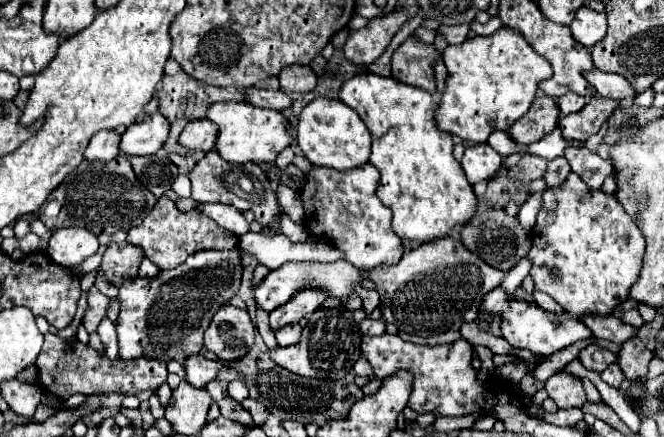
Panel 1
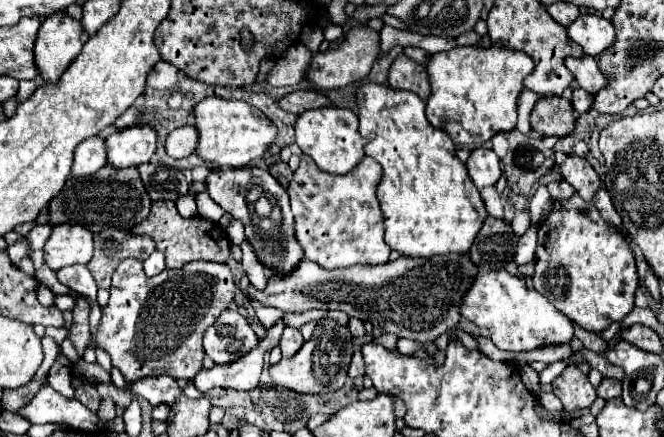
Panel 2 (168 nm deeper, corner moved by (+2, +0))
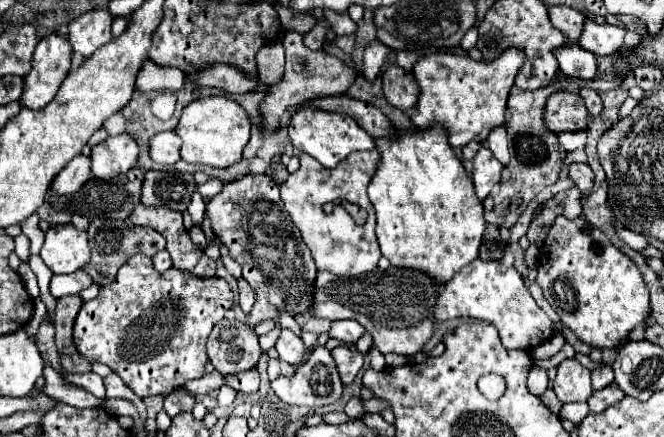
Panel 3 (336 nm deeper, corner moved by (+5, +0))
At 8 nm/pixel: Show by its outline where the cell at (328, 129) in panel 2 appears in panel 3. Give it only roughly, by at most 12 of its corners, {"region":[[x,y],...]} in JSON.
{"region":[[299,108],[293,146],[325,168],[375,140],[347,114]]}

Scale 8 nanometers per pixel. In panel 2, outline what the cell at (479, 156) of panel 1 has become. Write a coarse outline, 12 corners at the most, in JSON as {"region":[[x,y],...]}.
{"region":[[488,146],[470,152],[466,168],[478,190],[494,186],[500,158]]}

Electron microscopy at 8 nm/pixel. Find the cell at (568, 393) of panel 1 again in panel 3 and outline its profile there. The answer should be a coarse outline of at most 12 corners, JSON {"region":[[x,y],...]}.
{"region":[[575,358],[553,382],[561,402],[587,402],[591,372]]}

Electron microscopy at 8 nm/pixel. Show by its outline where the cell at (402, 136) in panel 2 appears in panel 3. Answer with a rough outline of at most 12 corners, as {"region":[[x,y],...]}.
{"region":[[443,128],[377,140],[393,266],[447,284],[487,226]]}

